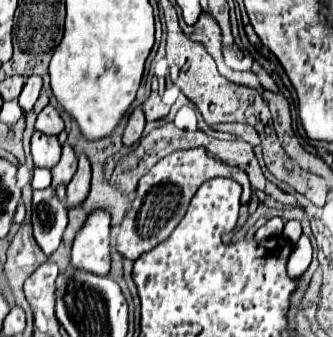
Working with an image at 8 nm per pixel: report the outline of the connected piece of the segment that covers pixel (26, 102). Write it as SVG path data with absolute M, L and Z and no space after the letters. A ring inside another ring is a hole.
M31 75L27 81L25 81L25 87L19 95L19 105L23 111L31 111L37 97L39 97L39 91L41 91L41 77L39 75Z

